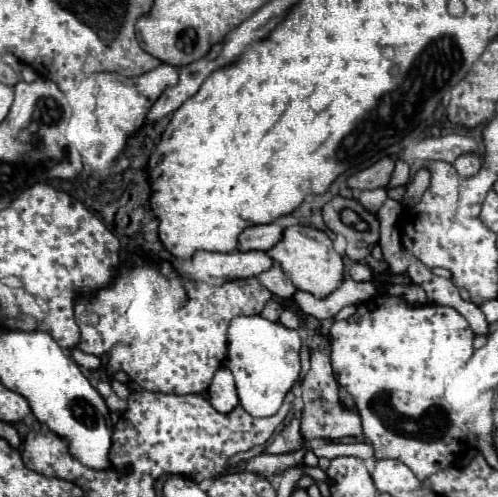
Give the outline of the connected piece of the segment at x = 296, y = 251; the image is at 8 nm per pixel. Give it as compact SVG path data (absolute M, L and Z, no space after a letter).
M290 226L284 230L282 242L270 248L268 254L274 258L274 262L280 264L284 274L294 282L298 290L310 292L316 298L330 296L344 280L342 256L334 250L332 240L322 230L310 226Z

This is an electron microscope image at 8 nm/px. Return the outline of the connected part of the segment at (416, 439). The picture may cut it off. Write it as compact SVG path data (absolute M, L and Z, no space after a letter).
M376 296L366 304L358 306L358 312L350 320L334 322L330 328L332 368L340 386L344 386L356 402L358 414L362 418L364 436L372 442L376 458L396 458L404 462L418 480L426 480L438 470L446 470L454 464L456 456L462 452L460 442L448 436L450 432L450 406L444 398L446 376L458 372L476 351L472 348L474 332L470 330L466 318L448 306L410 306L396 296Z

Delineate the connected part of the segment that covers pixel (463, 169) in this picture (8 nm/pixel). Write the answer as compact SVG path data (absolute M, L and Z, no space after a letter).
M464 154L454 162L454 168L460 174L460 178L470 178L482 168L482 158L476 154Z

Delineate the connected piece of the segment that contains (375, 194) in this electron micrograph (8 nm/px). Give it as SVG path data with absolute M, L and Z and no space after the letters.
M378 188L378 190L362 190L356 194L356 198L362 202L364 208L368 208L370 212L378 212L380 206L384 204L384 200L388 198L386 196L386 190L384 188Z

